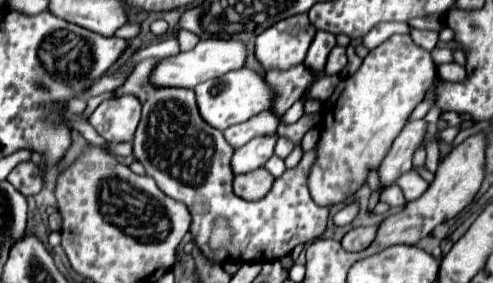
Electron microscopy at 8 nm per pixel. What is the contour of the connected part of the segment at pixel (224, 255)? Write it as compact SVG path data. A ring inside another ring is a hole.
M157 58L139 62L117 92L135 94L139 98L143 112L133 136L133 156L145 166L147 176L157 182L161 192L189 208L193 216L189 234L203 256L207 260L213 258L218 264L229 260L269 262L275 258L281 260L281 256L287 256L299 244L321 238L327 230L331 206L315 204L307 188L307 176L311 164L317 160L317 148L303 152L301 162L275 180L271 192L263 200L247 202L237 198L231 190L233 174L229 168L233 148L221 132L201 120L193 90L149 88L147 76L157 62ZM216 224L219 224L219 239L211 239Z

